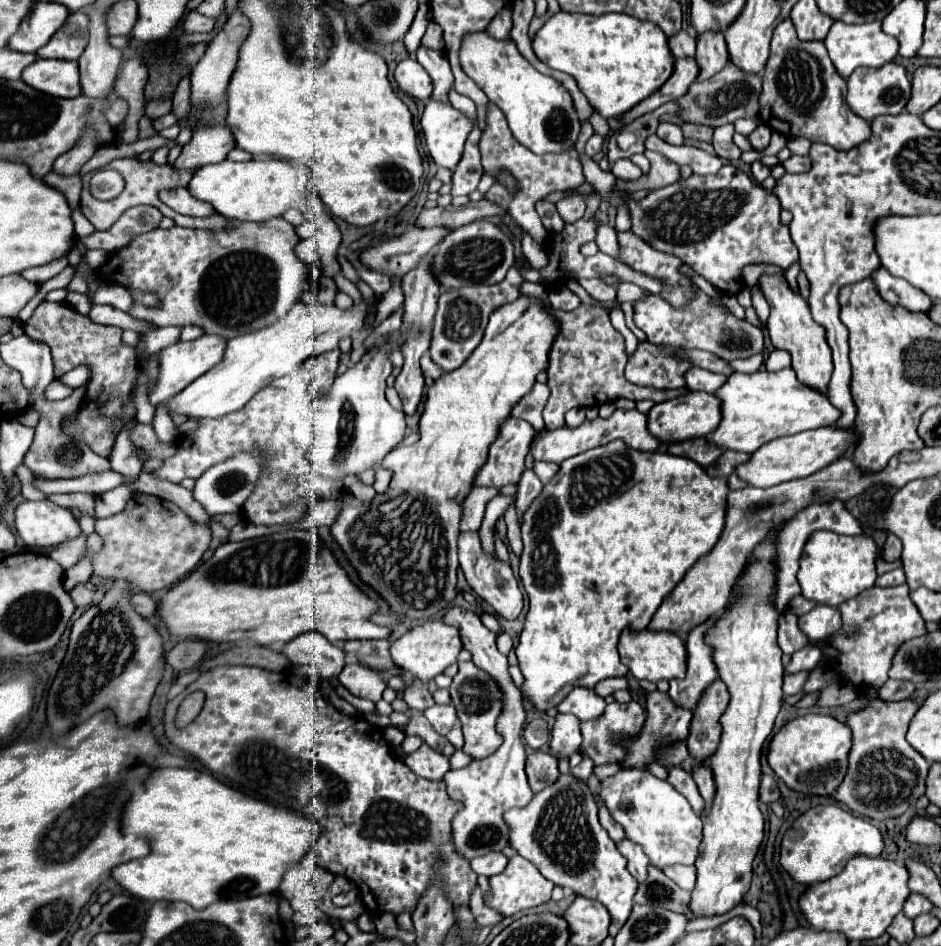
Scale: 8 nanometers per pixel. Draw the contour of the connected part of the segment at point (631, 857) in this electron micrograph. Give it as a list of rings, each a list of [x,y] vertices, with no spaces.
[[[623,840],[617,844],[617,850],[627,858],[627,870],[637,878],[637,882],[645,882],[647,880],[647,866],[649,866],[649,860],[647,856],[643,854],[641,846],[633,844],[631,840]]]

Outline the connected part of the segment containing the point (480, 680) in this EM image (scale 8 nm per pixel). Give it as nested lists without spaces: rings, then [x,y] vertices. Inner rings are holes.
[[[473,660],[459,662],[459,672],[453,678],[449,692],[451,692],[451,702],[457,708],[457,716],[463,724],[463,736],[465,736],[463,752],[473,756],[475,760],[493,754],[499,748],[499,742],[503,742],[503,736],[497,732],[499,710],[503,710],[503,694],[499,694],[495,678],[491,678],[491,674],[487,674],[485,670],[479,670]]]

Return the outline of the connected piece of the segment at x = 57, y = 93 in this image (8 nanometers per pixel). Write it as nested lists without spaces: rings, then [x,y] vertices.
[[[37,58],[21,74],[21,80],[31,88],[55,98],[75,98],[81,94],[77,62],[41,60]]]

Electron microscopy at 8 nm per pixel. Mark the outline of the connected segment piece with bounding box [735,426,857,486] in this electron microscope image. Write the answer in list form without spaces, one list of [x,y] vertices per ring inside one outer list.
[[[833,426],[819,428],[819,430],[807,430],[803,434],[783,436],[775,442],[767,442],[763,450],[757,450],[755,454],[751,454],[747,462],[735,468],[735,474],[741,480],[745,480],[749,486],[775,486],[779,482],[805,478],[821,470],[823,466],[829,466],[839,456],[845,456],[847,450],[851,450],[851,446],[855,444],[855,440],[857,440],[855,430],[835,430]]]

